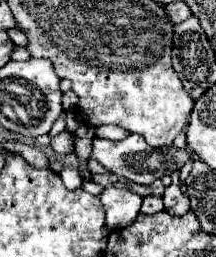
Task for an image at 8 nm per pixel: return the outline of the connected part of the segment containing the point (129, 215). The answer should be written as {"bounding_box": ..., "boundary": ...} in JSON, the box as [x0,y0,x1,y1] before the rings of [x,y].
{"bounding_box":[99,188,141,230],"boundary":[[[105,188],[105,192],[99,196],[101,204],[105,208],[105,224],[111,230],[121,230],[139,216],[141,208],[141,196],[131,192],[129,188]]]}

